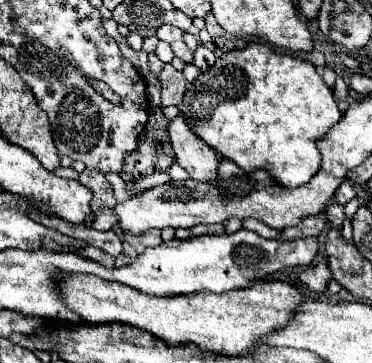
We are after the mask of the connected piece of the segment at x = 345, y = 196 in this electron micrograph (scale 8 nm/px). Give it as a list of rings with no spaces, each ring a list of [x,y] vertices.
[[[343,180],[343,184],[339,186],[339,190],[337,190],[337,194],[335,194],[335,200],[337,200],[339,204],[345,204],[345,202],[351,200],[351,198],[355,198],[355,188],[353,188],[353,184],[349,184],[349,180]]]

